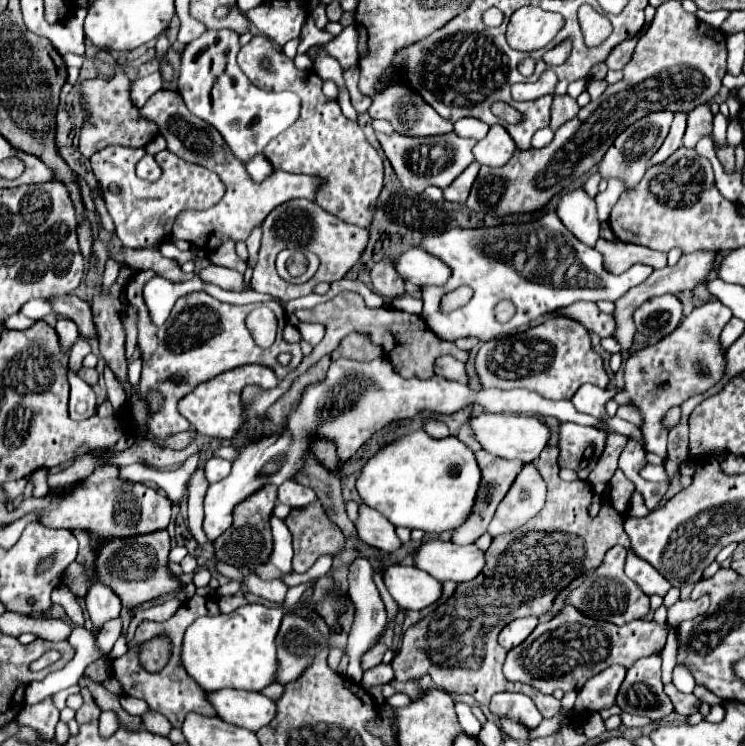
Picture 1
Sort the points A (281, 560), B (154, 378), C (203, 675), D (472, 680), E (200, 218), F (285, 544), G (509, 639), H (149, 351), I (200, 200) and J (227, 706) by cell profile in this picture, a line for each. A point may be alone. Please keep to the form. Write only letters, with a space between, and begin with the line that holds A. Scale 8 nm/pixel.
A F
B H
C
D
E
G
I
J

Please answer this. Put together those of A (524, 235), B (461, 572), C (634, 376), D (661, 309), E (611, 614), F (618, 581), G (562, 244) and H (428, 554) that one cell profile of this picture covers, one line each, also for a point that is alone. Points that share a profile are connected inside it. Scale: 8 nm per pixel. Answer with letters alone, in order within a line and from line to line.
A G
B H
C
D
E F

